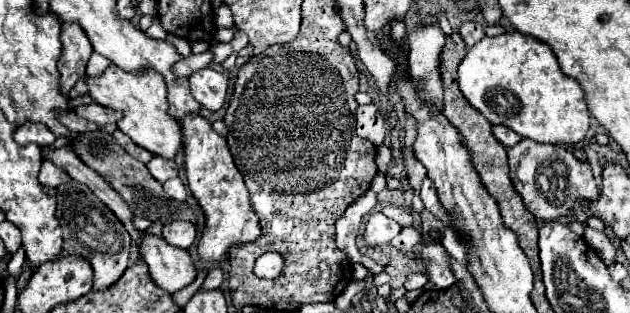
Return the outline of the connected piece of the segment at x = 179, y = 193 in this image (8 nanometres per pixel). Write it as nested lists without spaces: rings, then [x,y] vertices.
[[[180,178],[168,180],[168,182],[164,184],[164,190],[166,190],[166,194],[168,194],[172,200],[176,200],[176,202],[184,202],[184,200],[186,200],[186,188],[184,188],[184,184],[180,182]]]

